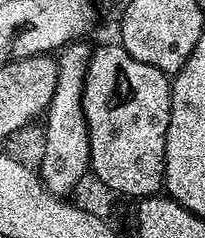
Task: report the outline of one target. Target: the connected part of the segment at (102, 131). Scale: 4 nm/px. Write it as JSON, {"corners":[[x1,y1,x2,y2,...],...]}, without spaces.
{"corners":[[118,42,103,44,92,51,91,60,87,63,83,83,83,109,89,130,89,168,95,177,109,186,109,190,119,198,156,195,164,187,165,138,171,113,171,80,168,73,157,70,157,66,137,62,137,58,129,55]]}

